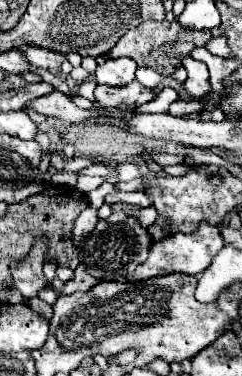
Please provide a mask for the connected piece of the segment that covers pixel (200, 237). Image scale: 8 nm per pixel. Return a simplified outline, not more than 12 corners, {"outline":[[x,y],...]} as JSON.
{"outline":[[202,223],[152,245],[126,281],[204,271],[224,247],[220,229]]}

